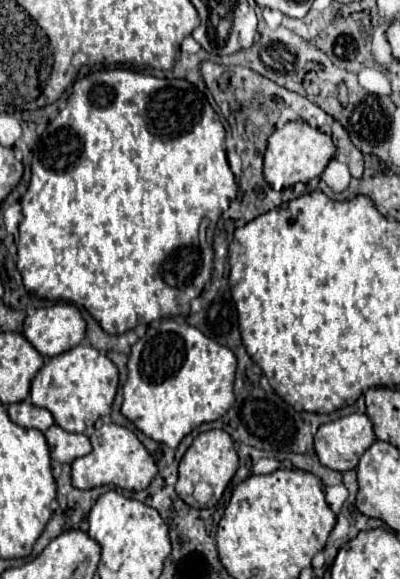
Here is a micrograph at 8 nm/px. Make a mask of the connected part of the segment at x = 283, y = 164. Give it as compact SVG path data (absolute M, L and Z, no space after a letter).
M288 121L284 127L274 129L268 139L268 149L264 153L264 179L274 191L282 187L292 187L296 183L308 183L314 177L320 177L330 159L334 157L336 147L330 135L312 129L304 121Z

